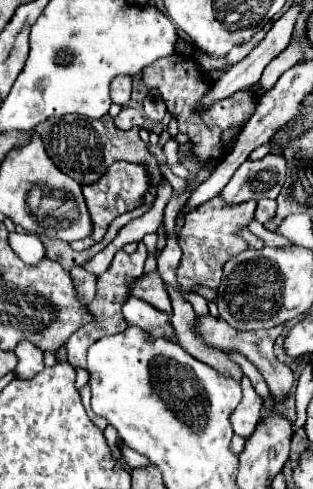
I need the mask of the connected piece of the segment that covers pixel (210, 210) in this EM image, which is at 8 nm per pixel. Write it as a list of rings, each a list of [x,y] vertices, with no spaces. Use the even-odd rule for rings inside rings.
[[[214,197],[184,217],[184,225],[178,231],[182,261],[176,269],[176,279],[182,293],[196,293],[198,287],[218,289],[224,261],[234,253],[248,249],[248,243],[240,239],[240,229],[250,225],[254,219],[254,209],[254,201],[246,201],[246,205],[222,205],[222,199]]]

